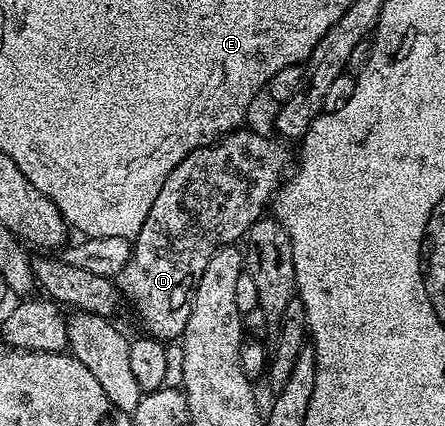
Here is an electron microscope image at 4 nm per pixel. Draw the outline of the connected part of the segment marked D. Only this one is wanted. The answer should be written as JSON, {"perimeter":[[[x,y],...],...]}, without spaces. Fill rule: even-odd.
{"perimeter":[[[239,127],[233,133],[219,137],[213,145],[205,145],[192,151],[164,179],[144,227],[133,237],[130,258],[126,266],[118,272],[116,284],[119,294],[134,308],[138,321],[149,336],[163,343],[181,338],[190,314],[190,299],[208,259],[223,245],[238,243],[245,238],[252,222],[259,220],[267,212],[272,198],[278,192],[280,182],[287,176],[292,165],[292,153],[286,150],[287,142],[277,136],[265,137],[253,133],[247,127]]]}

